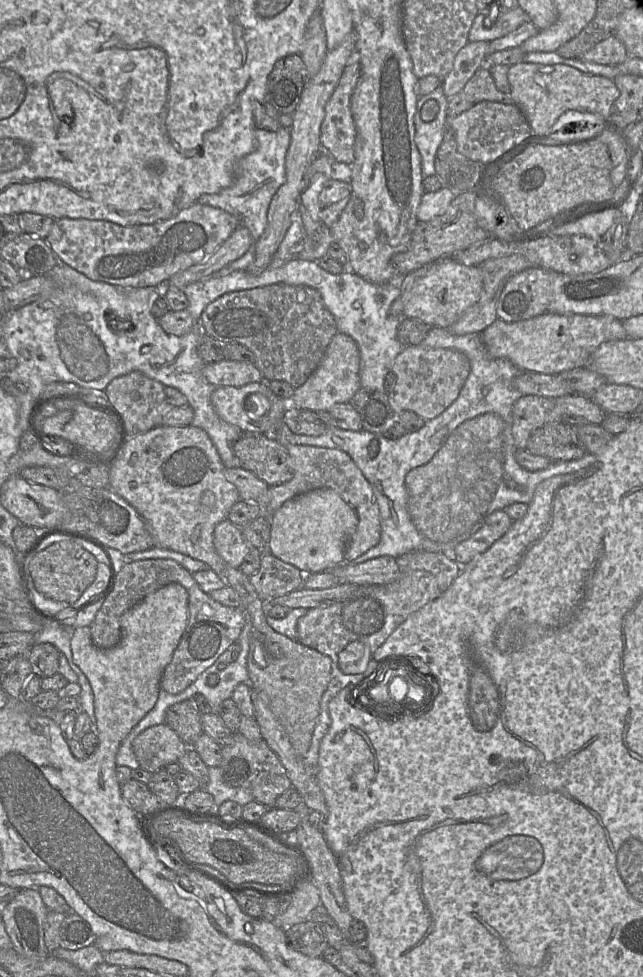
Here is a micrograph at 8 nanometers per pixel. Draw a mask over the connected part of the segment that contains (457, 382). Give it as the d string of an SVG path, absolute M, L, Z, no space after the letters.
M421 345L404 346L391 369L396 382L387 393L389 404L397 415L409 410L425 421L432 420L456 400L470 370L468 357L457 350L433 349Z

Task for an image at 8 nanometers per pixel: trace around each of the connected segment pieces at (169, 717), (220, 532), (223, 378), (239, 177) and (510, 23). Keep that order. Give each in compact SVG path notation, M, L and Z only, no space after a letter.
M191 700L169 707L166 711L165 723L189 748L193 748L193 744L203 733L200 714Z
M227 519L215 527L213 543L218 555L232 568L239 568L251 550L251 546L243 536L242 529Z
M222 360L205 364L202 373L215 387L241 387L263 380L255 364L250 362Z
M282 127L275 132L256 128L254 134L256 148L236 162L233 183L218 193L200 196L197 202L222 209L237 217L241 226L247 228L256 241L265 231L271 200L286 181L285 159L291 136L289 129Z
M520 7L502 13L495 10L485 12L478 9L468 34L468 41L491 42L507 35L528 21L528 15Z

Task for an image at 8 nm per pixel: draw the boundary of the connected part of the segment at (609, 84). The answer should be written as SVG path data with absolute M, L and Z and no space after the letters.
M519 62L511 65L508 71L511 86L510 96L514 104L525 115L532 136L547 136L552 127L561 119L576 119L575 124L588 124L589 132L596 126L609 126L610 110L619 97L619 90L613 80L583 73L564 64L542 65Z

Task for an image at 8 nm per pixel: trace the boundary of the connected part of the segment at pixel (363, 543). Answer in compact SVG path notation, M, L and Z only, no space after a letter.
M289 443L284 444L284 446L292 462L293 478L284 484L269 488L269 503L264 509L264 514L270 518L275 511L292 498L315 489L331 489L354 509L358 518L356 530L349 540L344 554L344 562L352 562L376 546L381 539L379 506L370 483L351 457L337 449Z

